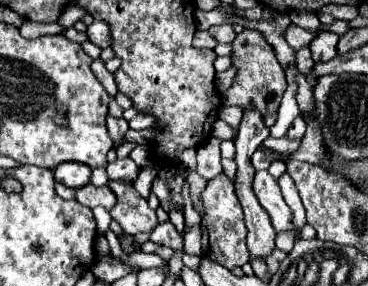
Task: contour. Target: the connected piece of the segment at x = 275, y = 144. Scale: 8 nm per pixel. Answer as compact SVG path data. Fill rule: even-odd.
M286 136L281 138L266 138L264 140L264 146L266 148L270 148L270 150L276 152L286 152L286 154L290 154L290 152L295 152L300 146L301 140L290 140L286 138Z

